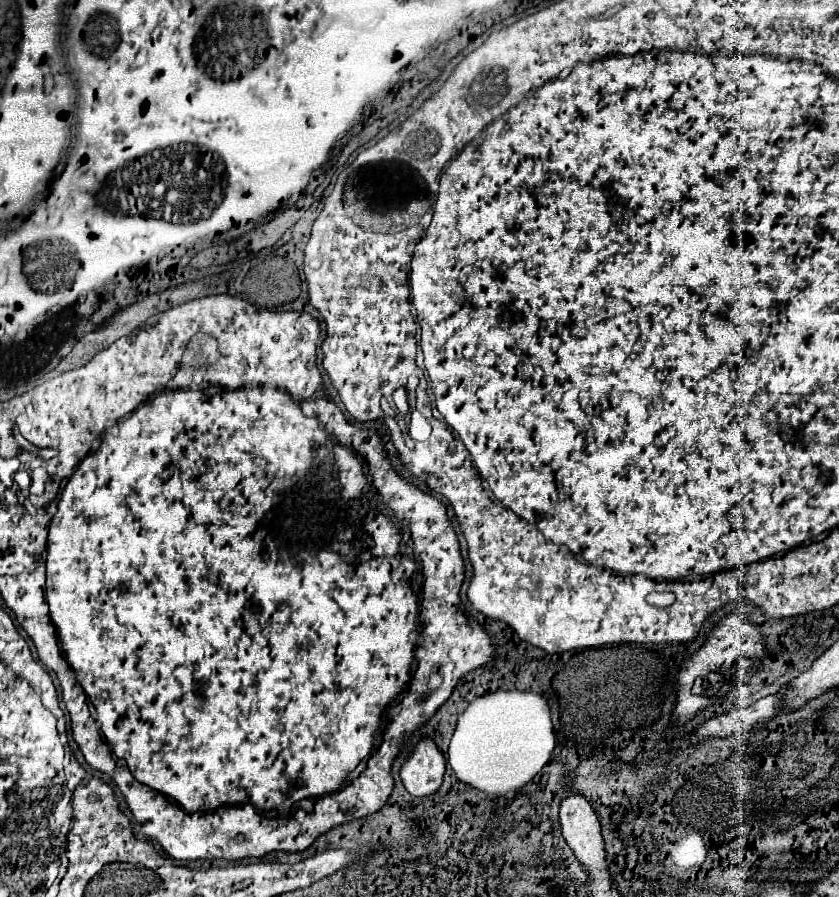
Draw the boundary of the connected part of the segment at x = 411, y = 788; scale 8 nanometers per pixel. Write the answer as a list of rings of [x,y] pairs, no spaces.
[[[424,736],[402,762],[400,778],[412,796],[428,796],[440,788],[444,770],[444,754],[438,750],[432,738]]]

